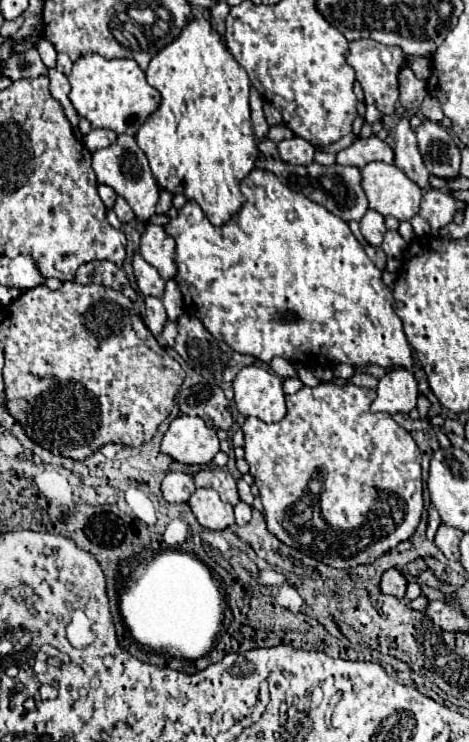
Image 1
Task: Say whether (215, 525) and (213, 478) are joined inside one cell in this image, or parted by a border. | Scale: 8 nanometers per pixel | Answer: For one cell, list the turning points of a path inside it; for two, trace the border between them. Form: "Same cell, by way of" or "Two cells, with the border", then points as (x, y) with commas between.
Two cells, with the border (197, 489), (200, 489), (200, 487), (214, 489), (222, 501), (233, 506)

